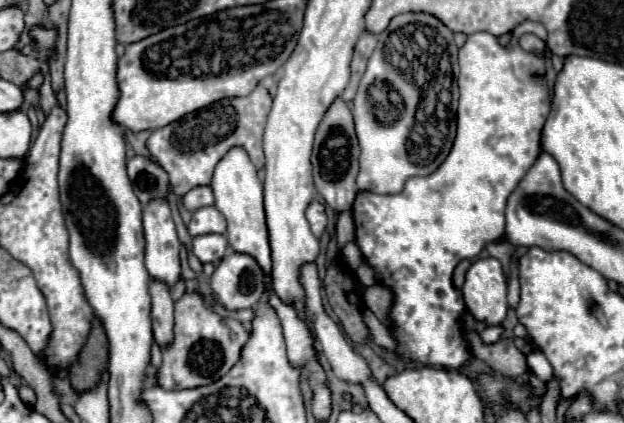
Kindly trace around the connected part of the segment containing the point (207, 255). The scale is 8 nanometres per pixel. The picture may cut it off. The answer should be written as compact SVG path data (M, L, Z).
M209 233L209 235L199 235L193 237L193 253L201 263L213 263L217 265L225 253L227 253L227 237L219 233Z

